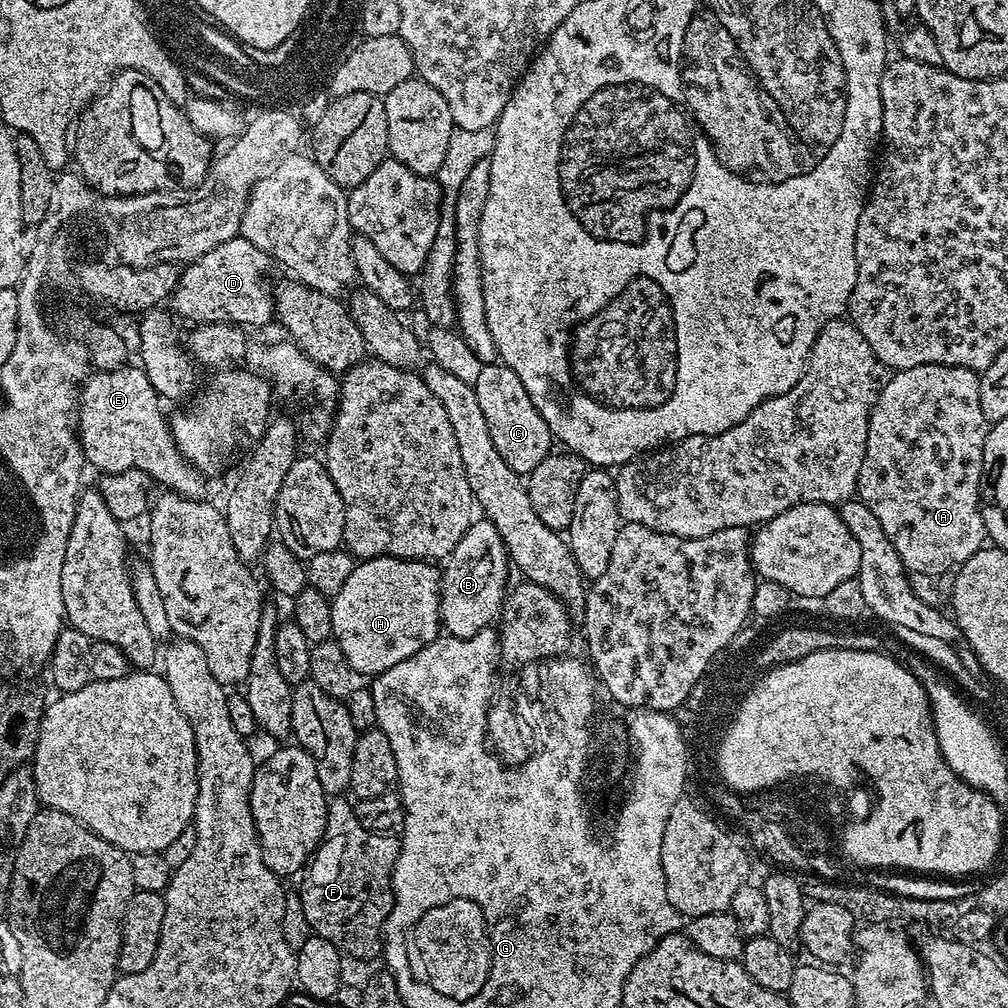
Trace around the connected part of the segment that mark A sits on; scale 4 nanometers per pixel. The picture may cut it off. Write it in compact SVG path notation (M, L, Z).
M923 364L913 368L902 368L891 373L892 376L884 385L879 385L868 413L868 433L866 434L866 452L862 468L856 483L856 496L866 506L870 506L874 518L878 518L878 526L892 539L894 550L909 573L917 572L937 578L944 572L959 569L960 565L974 555L979 548L985 547L984 513L980 507L980 494L984 479L984 443L988 437L990 421L982 414L982 398L980 397L980 378L962 366L946 366L945 364Z

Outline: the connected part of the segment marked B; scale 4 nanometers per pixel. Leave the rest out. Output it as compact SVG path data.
M476 518L466 534L462 534L458 546L454 546L451 556L447 557L447 564L448 569L445 567L442 572L440 622L447 635L470 638L478 634L481 628L489 627L493 623L491 620L495 621L501 615L506 589L509 587L508 548L491 520Z

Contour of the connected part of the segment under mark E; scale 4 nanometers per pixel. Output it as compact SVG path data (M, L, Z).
M125 366L111 370L99 370L87 377L82 388L82 403L78 408L78 435L80 445L84 447L84 458L89 465L101 468L101 473L121 472L137 468L147 476L151 476L157 485L165 489L179 493L180 496L188 496L192 500L201 499L204 493L205 473L195 468L178 450L178 446L172 437L169 417L164 416L162 397L156 391L156 387L150 382L150 378L144 373L143 367Z

